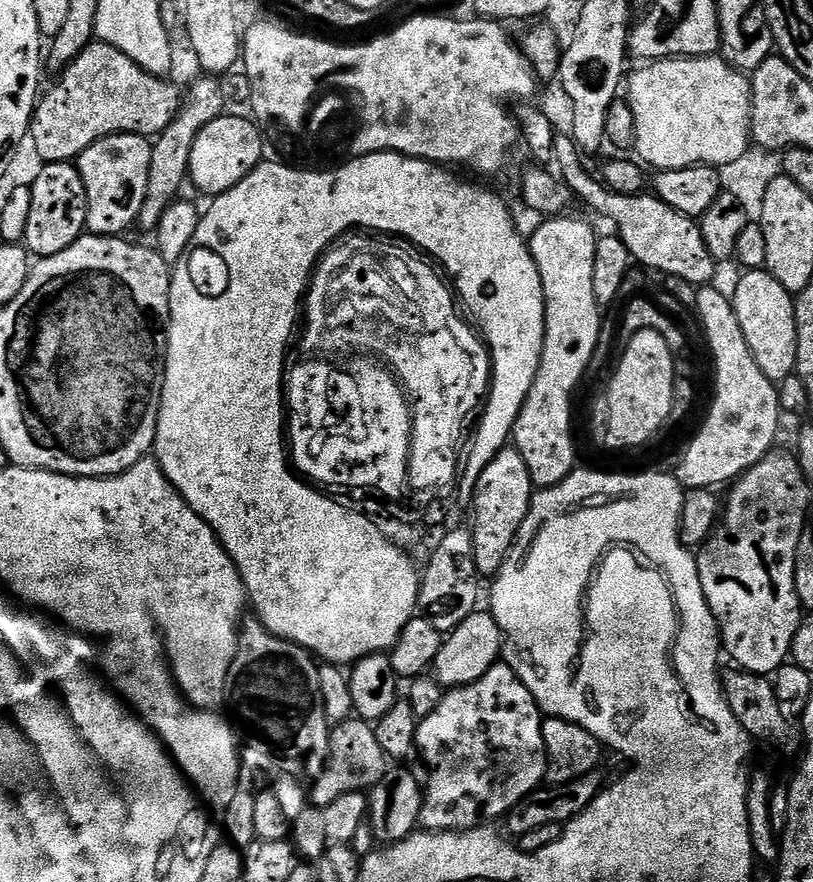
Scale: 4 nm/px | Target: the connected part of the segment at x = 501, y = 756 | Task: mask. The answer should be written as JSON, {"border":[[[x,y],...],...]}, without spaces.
{"border":[[[497,662],[478,682],[445,691],[438,708],[420,720],[416,747],[430,769],[420,815],[420,824],[425,829],[453,832],[496,822],[492,820],[507,817],[512,808],[545,783],[548,747],[544,745],[542,709],[531,690],[520,681],[519,671],[511,663],[504,663]]]}

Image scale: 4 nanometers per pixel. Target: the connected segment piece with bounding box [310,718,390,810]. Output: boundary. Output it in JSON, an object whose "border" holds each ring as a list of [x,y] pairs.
{"border":[[[349,718],[337,723],[330,732],[330,756],[331,752],[332,761],[329,762],[328,769],[317,778],[316,785],[310,788],[311,803],[321,810],[328,808],[334,798],[347,792],[368,790],[371,784],[376,784],[384,775],[389,775],[390,757],[380,745],[375,727],[367,720]]]}

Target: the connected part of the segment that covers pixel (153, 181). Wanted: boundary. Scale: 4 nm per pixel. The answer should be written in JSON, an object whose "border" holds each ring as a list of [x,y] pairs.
{"border":[[[204,78],[208,80],[196,80],[183,97],[178,114],[155,137],[150,154],[150,174],[146,182],[146,198],[142,202],[142,210],[138,221],[139,227],[144,227],[148,234],[155,233],[160,220],[166,214],[169,207],[181,194],[180,187],[186,184],[188,177],[188,163],[190,162],[190,150],[194,146],[194,138],[210,122],[214,122],[225,111],[224,92],[220,89],[219,79]]]}

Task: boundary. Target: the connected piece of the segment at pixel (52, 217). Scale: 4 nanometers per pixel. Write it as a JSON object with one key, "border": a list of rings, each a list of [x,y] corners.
{"border":[[[75,163],[43,165],[44,169],[36,176],[36,181],[31,181],[32,197],[30,198],[30,222],[26,222],[26,234],[22,244],[33,257],[43,258],[53,256],[62,250],[66,250],[74,241],[85,235],[88,222],[88,199],[86,198],[86,186],[80,177],[80,169]]]}

